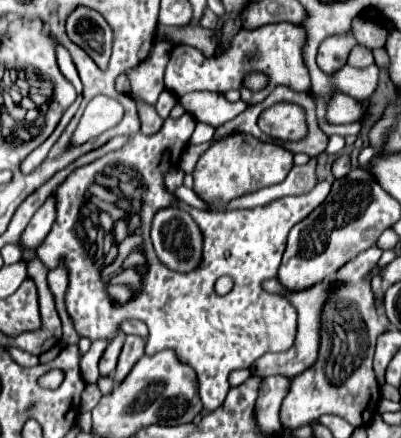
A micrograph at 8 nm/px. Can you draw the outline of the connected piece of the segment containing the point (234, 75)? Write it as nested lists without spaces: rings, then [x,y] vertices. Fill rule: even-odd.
[[[280,22],[280,24],[268,24],[260,26],[256,30],[240,30],[234,36],[234,42],[230,44],[230,50],[226,54],[218,54],[212,58],[206,58],[200,50],[192,46],[176,46],[172,50],[172,58],[168,62],[164,73],[164,85],[174,96],[184,96],[188,92],[196,90],[210,90],[224,94],[230,90],[230,84],[234,84],[236,90],[240,90],[241,100],[246,104],[258,104],[262,102],[272,88],[276,86],[288,86],[294,92],[310,92],[310,78],[308,70],[302,62],[302,26]],[[250,70],[266,72],[272,80],[270,84],[260,92],[250,92],[242,88],[242,78]]]

